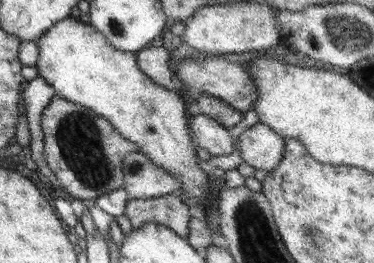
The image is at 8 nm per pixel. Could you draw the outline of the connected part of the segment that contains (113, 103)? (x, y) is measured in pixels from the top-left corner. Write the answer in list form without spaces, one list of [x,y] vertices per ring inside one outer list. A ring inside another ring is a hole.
[[[72,16],[58,21],[37,41],[38,49],[40,49],[40,56],[38,56],[38,62],[35,66],[38,76],[44,78],[51,87],[54,87],[58,96],[70,103],[90,108],[98,116],[108,120],[126,140],[134,142],[146,158],[150,158],[162,170],[166,170],[168,174],[172,174],[180,180],[180,184],[182,184],[180,192],[184,192],[186,198],[190,198],[192,206],[202,209],[209,206],[208,192],[210,192],[210,188],[206,184],[208,184],[210,174],[205,174],[202,171],[199,165],[200,160],[196,156],[196,148],[194,148],[190,132],[188,132],[189,100],[180,98],[176,87],[166,89],[166,87],[154,83],[139,68],[136,53],[116,50],[112,44],[108,44],[108,40],[104,38],[102,32],[94,30],[92,26]]]

